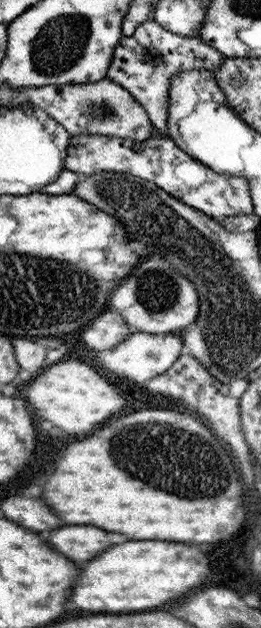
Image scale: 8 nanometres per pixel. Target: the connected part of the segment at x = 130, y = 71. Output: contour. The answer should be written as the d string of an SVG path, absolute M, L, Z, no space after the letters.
M148 20L137 26L132 36L124 36L114 51L113 63L110 64L108 78L117 81L149 112L154 128L162 137L168 137L168 90L172 76L180 70L216 70L225 56L208 46L199 36L185 37L162 28L154 20Z

